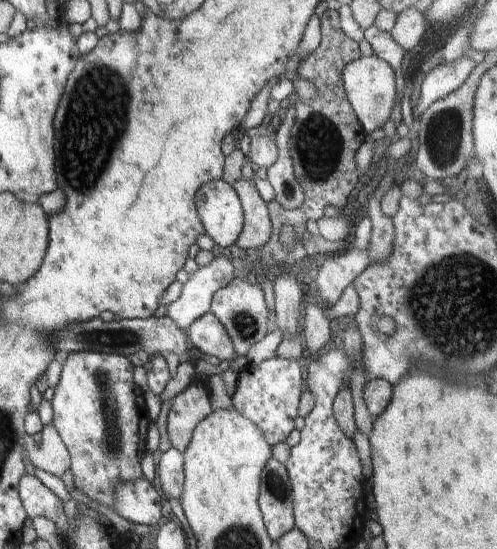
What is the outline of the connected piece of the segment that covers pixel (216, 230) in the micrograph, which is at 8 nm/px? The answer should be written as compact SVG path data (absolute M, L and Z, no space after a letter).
M222 179L210 181L201 186L195 200L205 234L223 248L236 244L245 222L242 205L233 186Z

